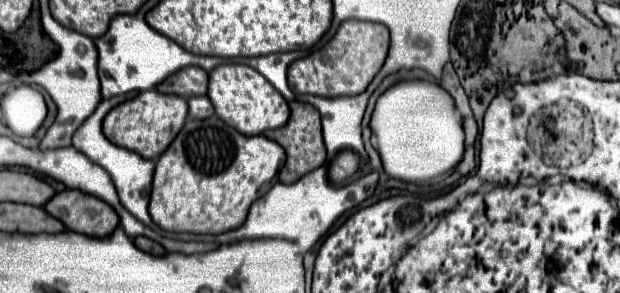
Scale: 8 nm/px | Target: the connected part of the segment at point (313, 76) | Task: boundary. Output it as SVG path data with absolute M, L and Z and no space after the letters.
M350 19L340 25L340 29L336 31L328 45L290 65L288 69L290 89L296 95L322 95L322 97L360 95L366 91L376 73L382 69L388 55L388 47L390 35L386 25Z

